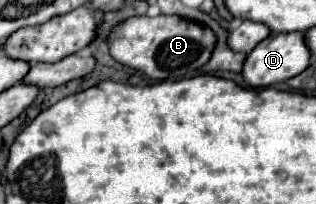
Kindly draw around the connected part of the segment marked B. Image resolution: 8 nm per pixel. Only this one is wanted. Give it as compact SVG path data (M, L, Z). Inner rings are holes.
M132 16L116 24L106 38L110 56L116 62L136 68L152 80L176 80L198 74L198 70L208 62L214 42L216 38L210 28L188 22L180 16Z

